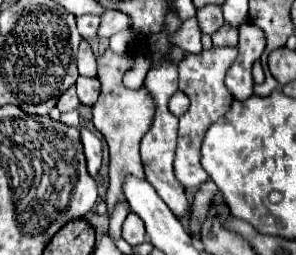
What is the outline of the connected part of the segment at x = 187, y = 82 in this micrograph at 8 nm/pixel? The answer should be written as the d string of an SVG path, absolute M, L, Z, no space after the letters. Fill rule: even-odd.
M210 47L200 51L198 55L186 55L180 63L180 91L184 91L190 97L190 109L180 117L180 129L178 129L178 147L176 147L176 159L174 159L174 173L178 181L184 187L200 187L208 173L200 165L200 141L208 129L208 125L216 119L220 119L232 103L232 93L224 85L224 75L232 61L236 59L238 51L234 47Z

